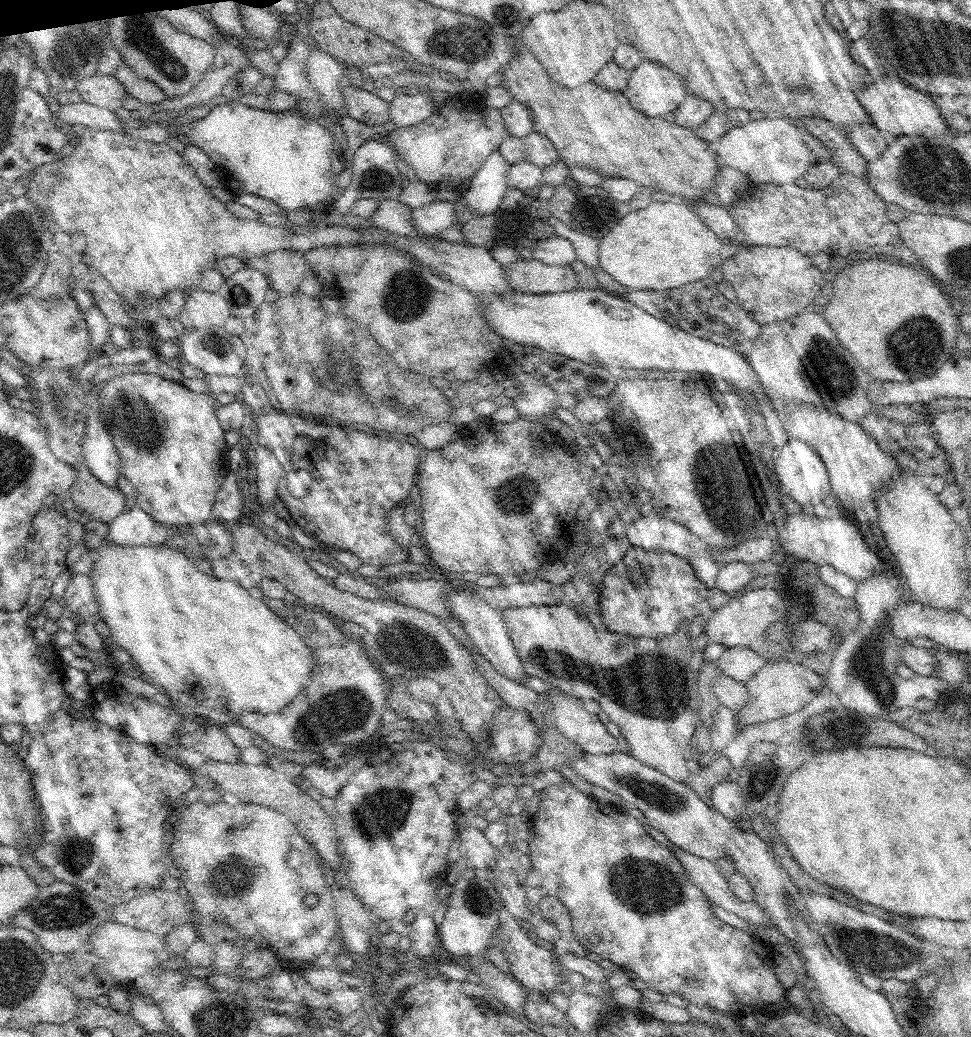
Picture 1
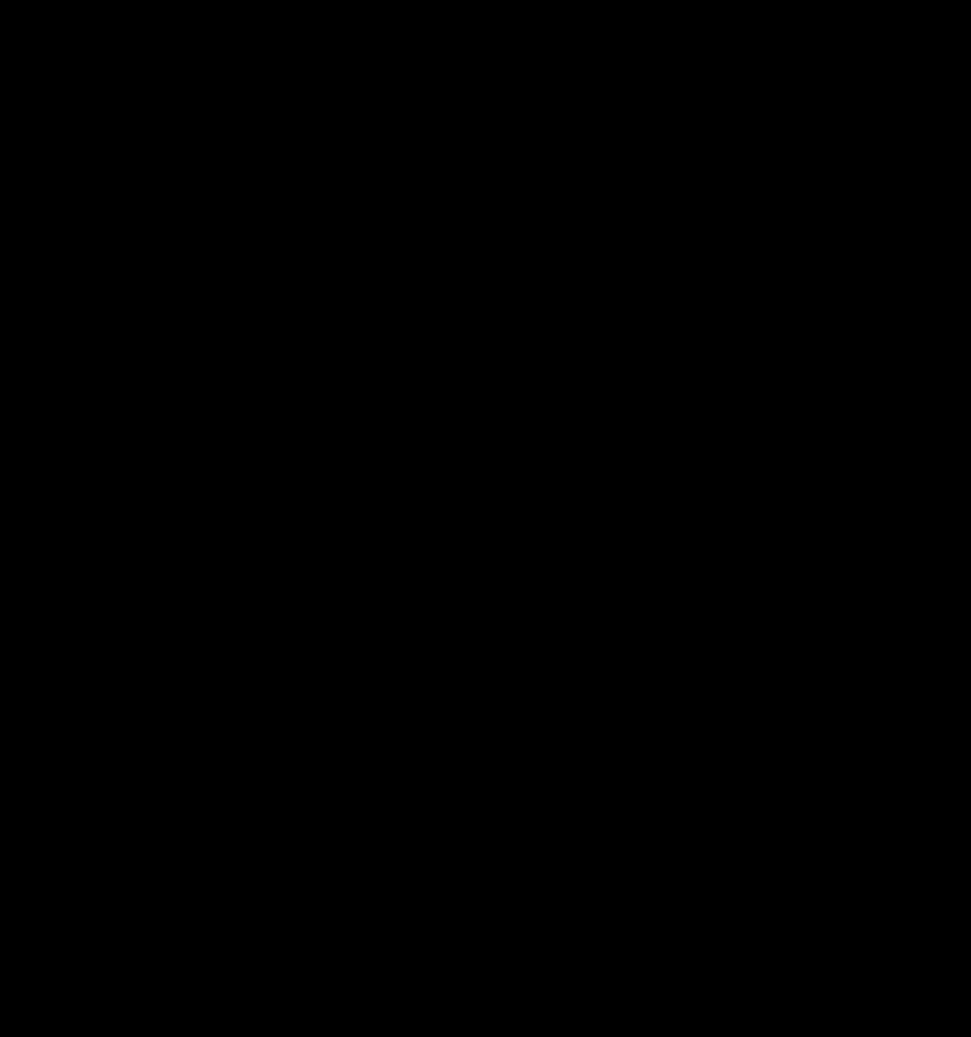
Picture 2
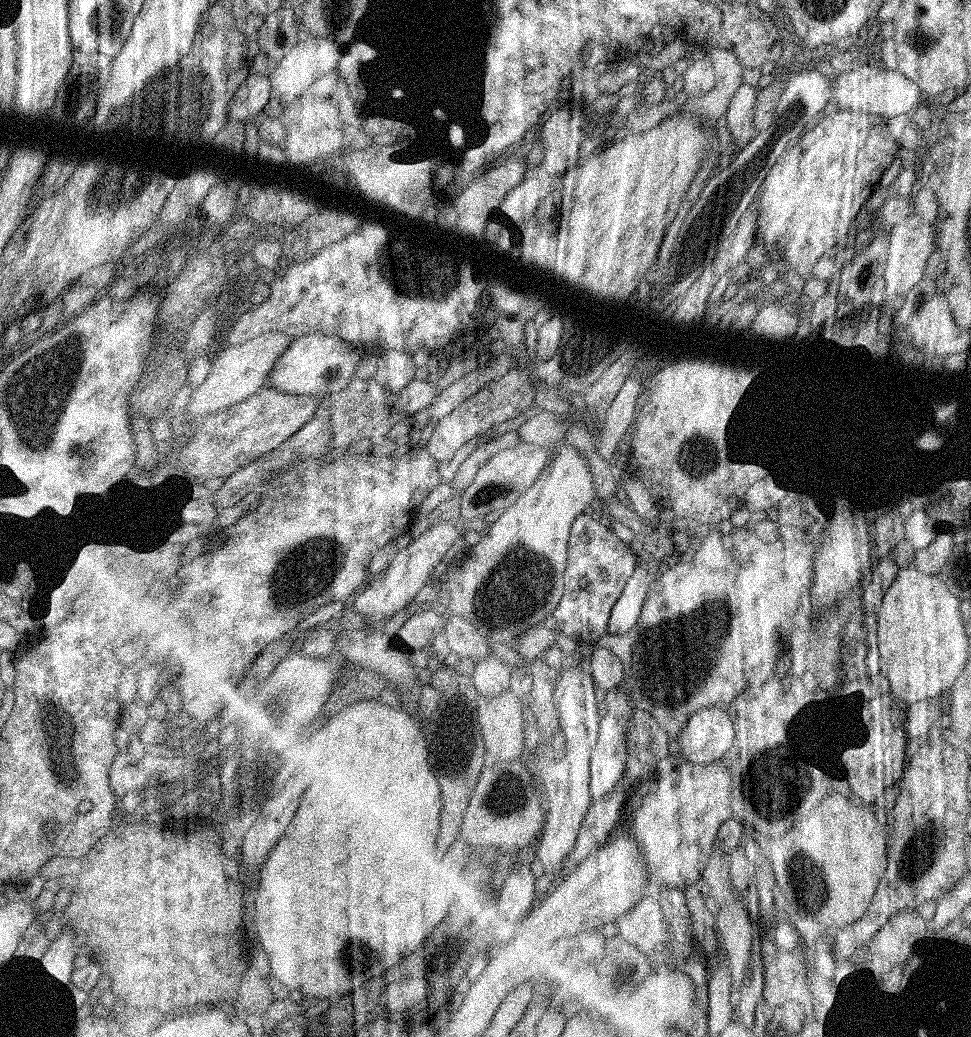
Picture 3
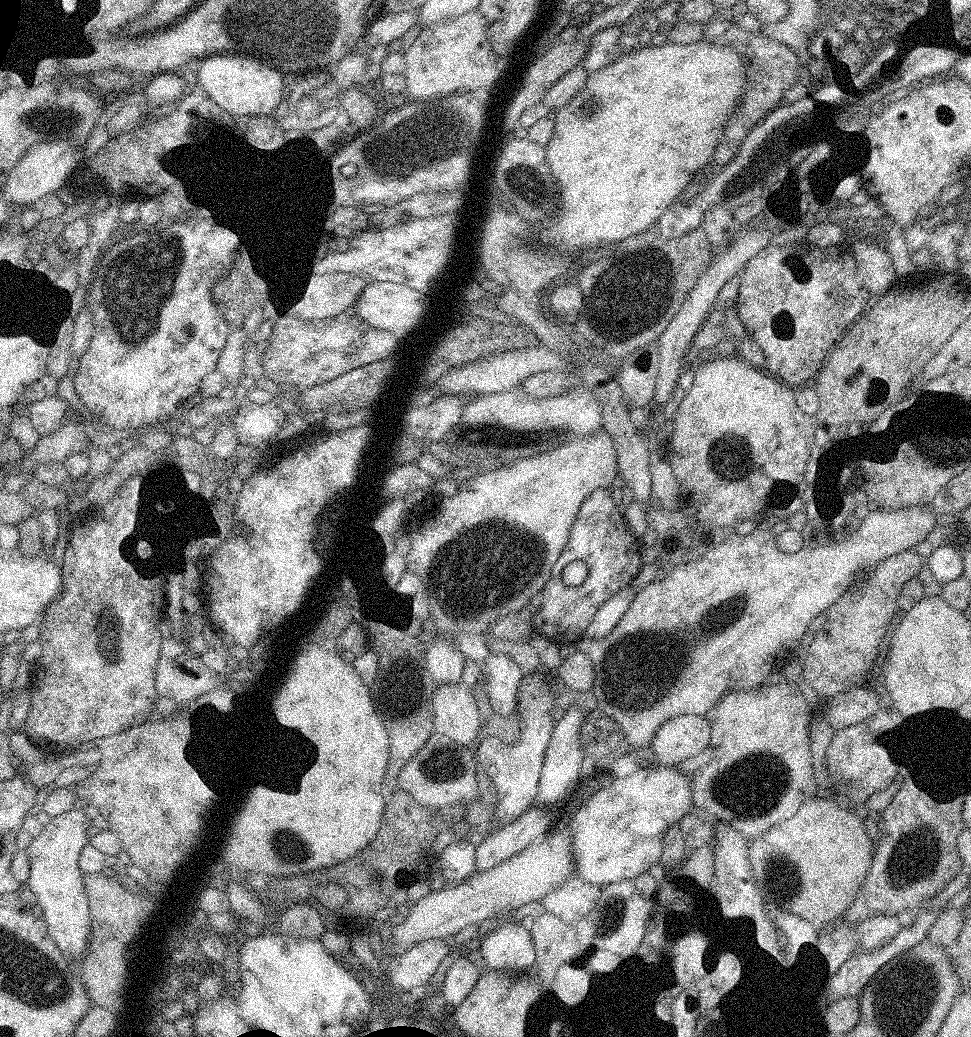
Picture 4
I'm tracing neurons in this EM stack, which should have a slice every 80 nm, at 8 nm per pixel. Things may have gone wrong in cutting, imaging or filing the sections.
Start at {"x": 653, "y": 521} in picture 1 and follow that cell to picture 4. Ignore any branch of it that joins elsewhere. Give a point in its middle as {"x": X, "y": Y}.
{"x": 608, "y": 618}

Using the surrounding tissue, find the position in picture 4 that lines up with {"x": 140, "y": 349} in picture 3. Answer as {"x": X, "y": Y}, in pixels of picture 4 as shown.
{"x": 239, "y": 257}

